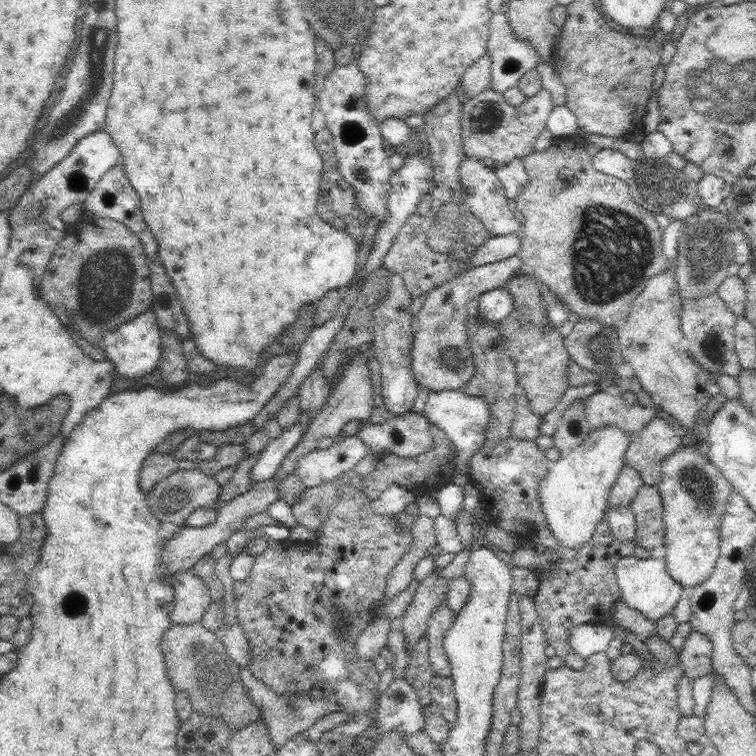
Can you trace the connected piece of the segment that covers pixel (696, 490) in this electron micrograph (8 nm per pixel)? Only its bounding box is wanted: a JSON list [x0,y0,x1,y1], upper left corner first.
[657,444,733,592]

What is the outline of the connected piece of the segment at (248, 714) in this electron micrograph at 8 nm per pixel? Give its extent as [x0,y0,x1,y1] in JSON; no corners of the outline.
[161,622,261,732]

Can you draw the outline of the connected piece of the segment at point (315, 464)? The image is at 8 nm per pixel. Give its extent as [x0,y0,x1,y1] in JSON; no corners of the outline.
[293,436,369,490]

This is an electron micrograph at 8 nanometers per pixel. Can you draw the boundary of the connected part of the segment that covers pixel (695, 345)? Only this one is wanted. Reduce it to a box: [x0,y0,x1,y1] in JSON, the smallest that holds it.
[681,292,741,378]

